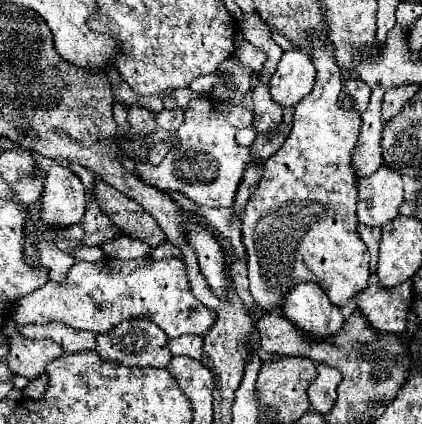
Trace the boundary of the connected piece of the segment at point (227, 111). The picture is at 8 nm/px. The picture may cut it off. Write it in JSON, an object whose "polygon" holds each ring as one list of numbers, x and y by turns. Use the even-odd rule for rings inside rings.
{"polygon":[[195,98,183,108,183,116,183,126,179,126,175,132,177,144,167,152,163,162,135,162,135,174,157,190,181,192,199,206,231,206,241,176,251,162,249,148,243,148,235,142,235,132,239,128,251,126,253,112,245,104,227,106,227,102]]}

